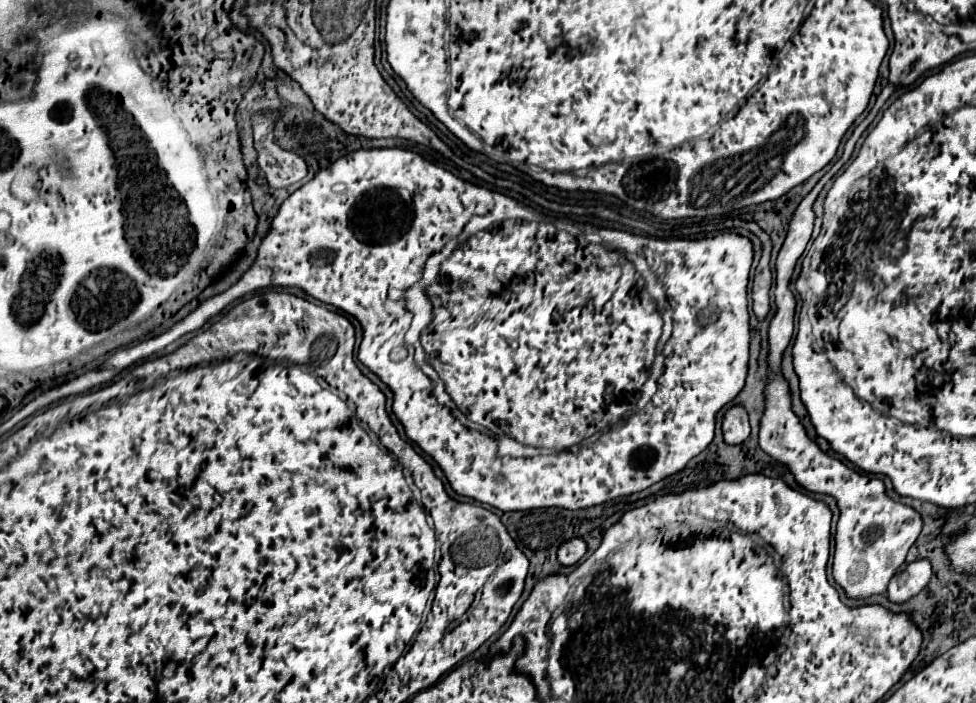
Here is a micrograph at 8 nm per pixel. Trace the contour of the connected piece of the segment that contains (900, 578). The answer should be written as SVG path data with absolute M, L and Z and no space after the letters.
M917 559L909 563L903 571L899 571L887 589L887 595L895 603L903 603L909 597L917 595L931 579L931 563L929 559Z

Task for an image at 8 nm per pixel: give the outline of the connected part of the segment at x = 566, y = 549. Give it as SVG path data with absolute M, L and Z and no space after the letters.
M573 537L565 543L561 543L559 551L557 551L557 559L561 565L575 565L587 551L587 545L581 537Z

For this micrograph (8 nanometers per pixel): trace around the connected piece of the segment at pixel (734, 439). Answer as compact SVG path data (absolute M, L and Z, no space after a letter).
M731 405L723 415L725 443L739 445L749 437L749 415L743 405Z

